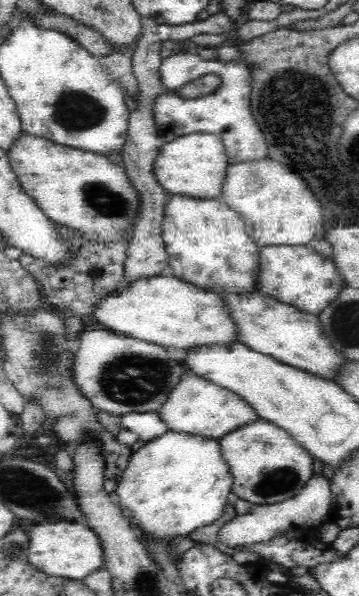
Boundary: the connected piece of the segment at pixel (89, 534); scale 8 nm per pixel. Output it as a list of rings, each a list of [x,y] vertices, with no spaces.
[[[42,519],[28,531],[27,556],[29,562],[50,577],[81,580],[90,571],[104,567],[102,549],[97,536],[88,526],[64,519]]]

